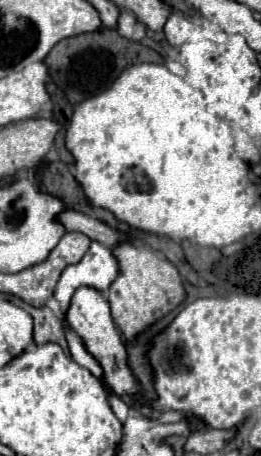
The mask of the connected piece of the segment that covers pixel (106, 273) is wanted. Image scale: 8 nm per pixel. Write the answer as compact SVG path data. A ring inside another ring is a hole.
M91 242L85 256L77 264L67 266L61 272L61 278L55 286L53 298L61 304L63 320L65 320L65 314L71 306L71 298L77 288L89 286L99 292L105 292L111 286L111 282L117 278L117 274L119 274L119 266L117 266L117 260L111 248Z

